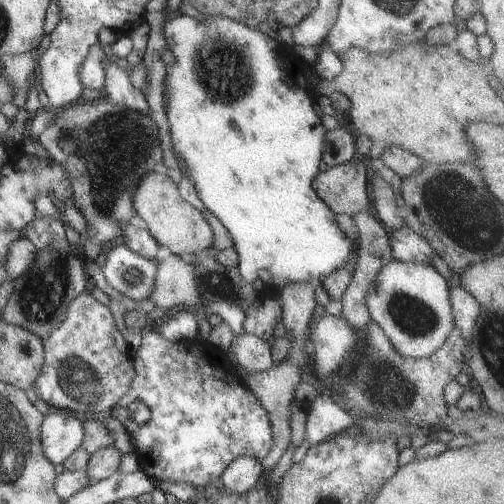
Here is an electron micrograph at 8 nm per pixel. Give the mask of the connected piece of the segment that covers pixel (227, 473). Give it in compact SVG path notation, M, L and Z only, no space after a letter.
M239 457L227 464L219 479L227 492L245 494L249 488L259 482L261 478L261 464L251 457Z

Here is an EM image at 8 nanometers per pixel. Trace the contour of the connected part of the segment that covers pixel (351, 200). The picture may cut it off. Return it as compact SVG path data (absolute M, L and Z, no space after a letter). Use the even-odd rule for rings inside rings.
M358 156L343 164L318 172L311 186L334 214L353 216L369 206L367 198L367 168Z

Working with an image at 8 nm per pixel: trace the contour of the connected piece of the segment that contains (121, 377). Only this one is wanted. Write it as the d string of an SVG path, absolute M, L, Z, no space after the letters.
M80 292L69 301L61 322L42 338L43 364L33 390L51 409L90 411L95 415L112 410L129 390L135 376L133 351L117 331L108 306Z

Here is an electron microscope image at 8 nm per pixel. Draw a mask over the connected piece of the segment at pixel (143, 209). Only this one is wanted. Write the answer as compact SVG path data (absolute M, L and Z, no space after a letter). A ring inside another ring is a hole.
M163 170L145 172L145 176L139 180L135 188L135 194L131 196L131 206L134 214L147 226L153 240L159 246L165 246L170 254L188 258L212 246L211 227L199 210L179 196L176 184L164 174Z

